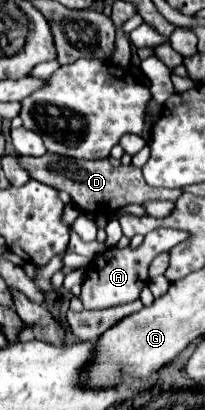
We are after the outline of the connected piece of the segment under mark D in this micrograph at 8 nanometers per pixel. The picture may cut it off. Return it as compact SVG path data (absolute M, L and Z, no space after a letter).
M43 154L39 158L33 156L21 156L21 164L23 168L27 168L29 176L35 178L37 182L43 182L47 186L53 186L57 190L65 190L71 194L73 202L77 208L81 208L83 212L93 212L93 214L101 214L103 206L109 210L119 210L121 206L127 204L141 204L145 200L175 200L177 198L177 190L167 192L161 188L151 188L141 174L141 168L129 164L129 166L111 166L107 158L103 160L77 160L77 158L69 158L69 156L61 156L61 154Z

